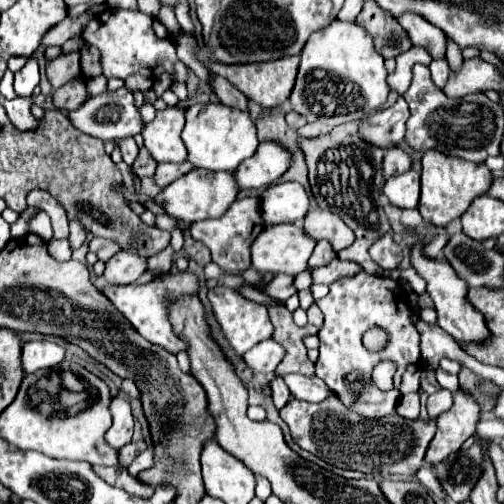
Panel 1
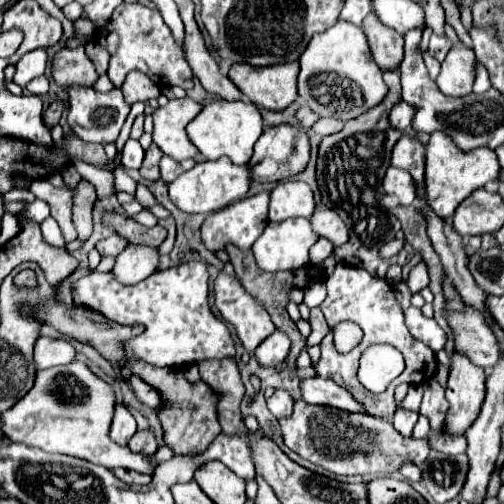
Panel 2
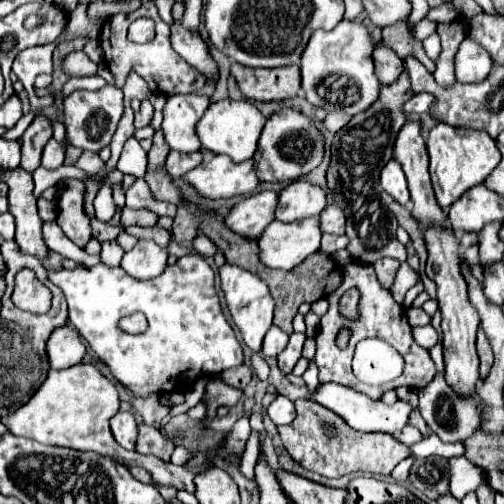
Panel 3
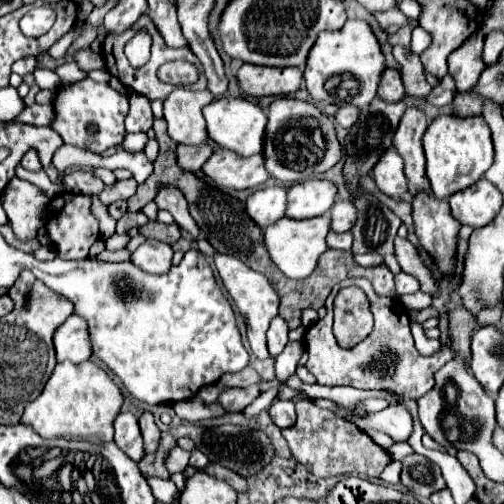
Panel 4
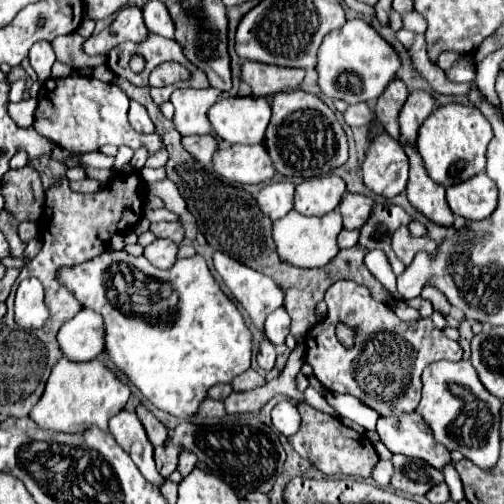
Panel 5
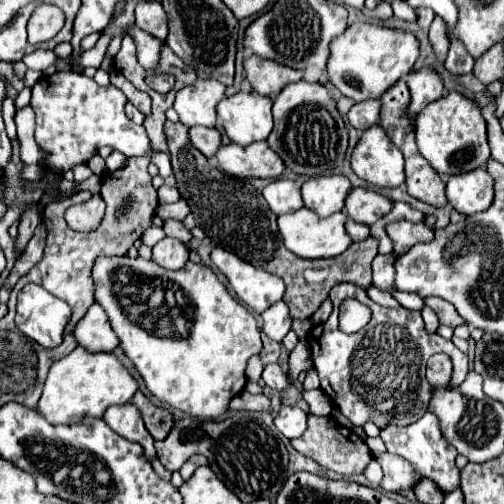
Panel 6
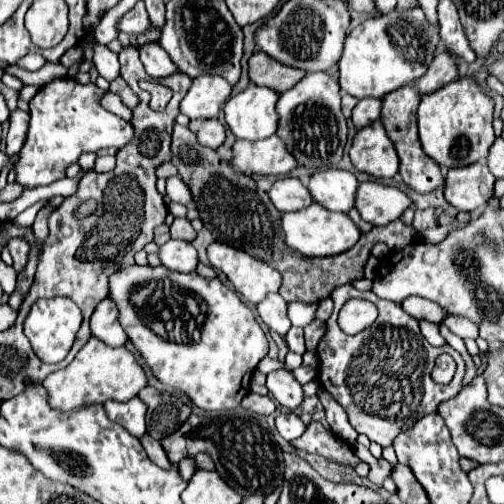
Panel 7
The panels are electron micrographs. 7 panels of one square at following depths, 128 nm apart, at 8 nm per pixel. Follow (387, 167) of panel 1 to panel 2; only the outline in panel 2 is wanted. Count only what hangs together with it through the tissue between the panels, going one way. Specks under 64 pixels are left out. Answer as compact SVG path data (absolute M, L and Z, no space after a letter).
M402 136L392 150L390 164L410 172L418 190L424 194L424 146L416 138Z

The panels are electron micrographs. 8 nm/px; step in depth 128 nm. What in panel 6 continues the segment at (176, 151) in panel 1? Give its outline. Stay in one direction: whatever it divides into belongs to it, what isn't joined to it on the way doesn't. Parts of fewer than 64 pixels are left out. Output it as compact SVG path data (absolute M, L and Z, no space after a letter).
M198 80L198 84L186 86L176 94L174 110L180 122L188 128L192 126L216 126L216 104L224 98L226 86L216 80Z

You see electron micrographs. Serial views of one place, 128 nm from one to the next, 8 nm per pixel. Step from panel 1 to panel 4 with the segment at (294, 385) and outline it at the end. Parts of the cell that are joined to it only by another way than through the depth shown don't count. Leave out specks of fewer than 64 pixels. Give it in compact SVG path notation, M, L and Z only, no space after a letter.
M390 404L388 408L370 414L360 414L358 410L348 408L348 414L352 416L352 424L356 428L360 430L374 428L378 432L392 436L396 442L404 442L412 434L412 416L400 404Z

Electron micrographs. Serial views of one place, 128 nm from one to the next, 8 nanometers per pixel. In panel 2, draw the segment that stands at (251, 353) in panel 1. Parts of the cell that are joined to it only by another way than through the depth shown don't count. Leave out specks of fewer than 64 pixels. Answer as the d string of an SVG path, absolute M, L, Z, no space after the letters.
M276 330L256 348L254 356L260 366L268 368L268 366L278 366L280 362L284 362L284 358L288 356L288 350L290 350L290 340Z

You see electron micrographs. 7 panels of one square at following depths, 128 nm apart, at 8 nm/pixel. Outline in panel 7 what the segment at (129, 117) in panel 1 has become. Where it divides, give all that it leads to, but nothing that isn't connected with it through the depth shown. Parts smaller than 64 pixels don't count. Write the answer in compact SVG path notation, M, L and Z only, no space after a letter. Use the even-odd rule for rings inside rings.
M70 76L58 78L38 90L30 100L30 130L20 150L20 162L14 166L16 182L24 188L36 188L66 178L66 168L76 164L86 152L100 148L124 148L134 140L134 126L106 110L100 102L106 90L94 82L80 84ZM178 176L166 178L166 194L174 202L180 202L180 204L190 204L192 202L192 194L188 192L188 186Z

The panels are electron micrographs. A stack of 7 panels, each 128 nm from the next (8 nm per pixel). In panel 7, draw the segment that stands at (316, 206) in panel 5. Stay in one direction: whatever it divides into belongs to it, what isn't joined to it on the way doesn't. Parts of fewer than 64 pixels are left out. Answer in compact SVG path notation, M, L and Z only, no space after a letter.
M324 170L310 176L308 190L312 200L332 212L350 212L358 182L346 170Z

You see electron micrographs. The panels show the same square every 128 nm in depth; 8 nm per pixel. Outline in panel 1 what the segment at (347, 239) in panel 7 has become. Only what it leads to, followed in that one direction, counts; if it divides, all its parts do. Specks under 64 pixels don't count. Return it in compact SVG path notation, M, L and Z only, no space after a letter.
M298 224L266 226L252 242L252 266L260 274L296 276L306 270L314 244Z

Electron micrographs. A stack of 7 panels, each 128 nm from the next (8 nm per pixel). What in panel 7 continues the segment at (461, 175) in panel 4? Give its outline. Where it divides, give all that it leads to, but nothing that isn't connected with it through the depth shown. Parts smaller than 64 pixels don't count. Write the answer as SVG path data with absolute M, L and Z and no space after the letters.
M472 78L454 80L444 88L422 96L418 106L418 130L424 154L446 168L470 166L484 160L494 142L492 112L492 100Z

